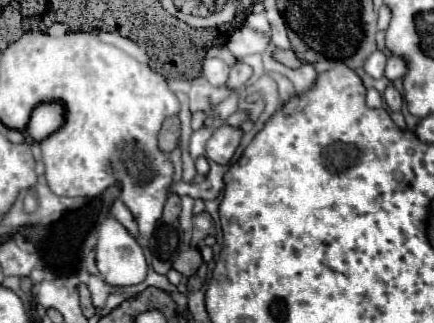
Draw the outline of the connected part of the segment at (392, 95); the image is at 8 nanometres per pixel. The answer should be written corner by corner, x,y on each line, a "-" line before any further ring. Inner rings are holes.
392,82
388,84
388,88
386,88
386,92
384,92
384,100
386,100
386,106
388,106
390,112
400,110
400,108
402,108
402,102
404,102
402,94
398,92
398,88
396,88

